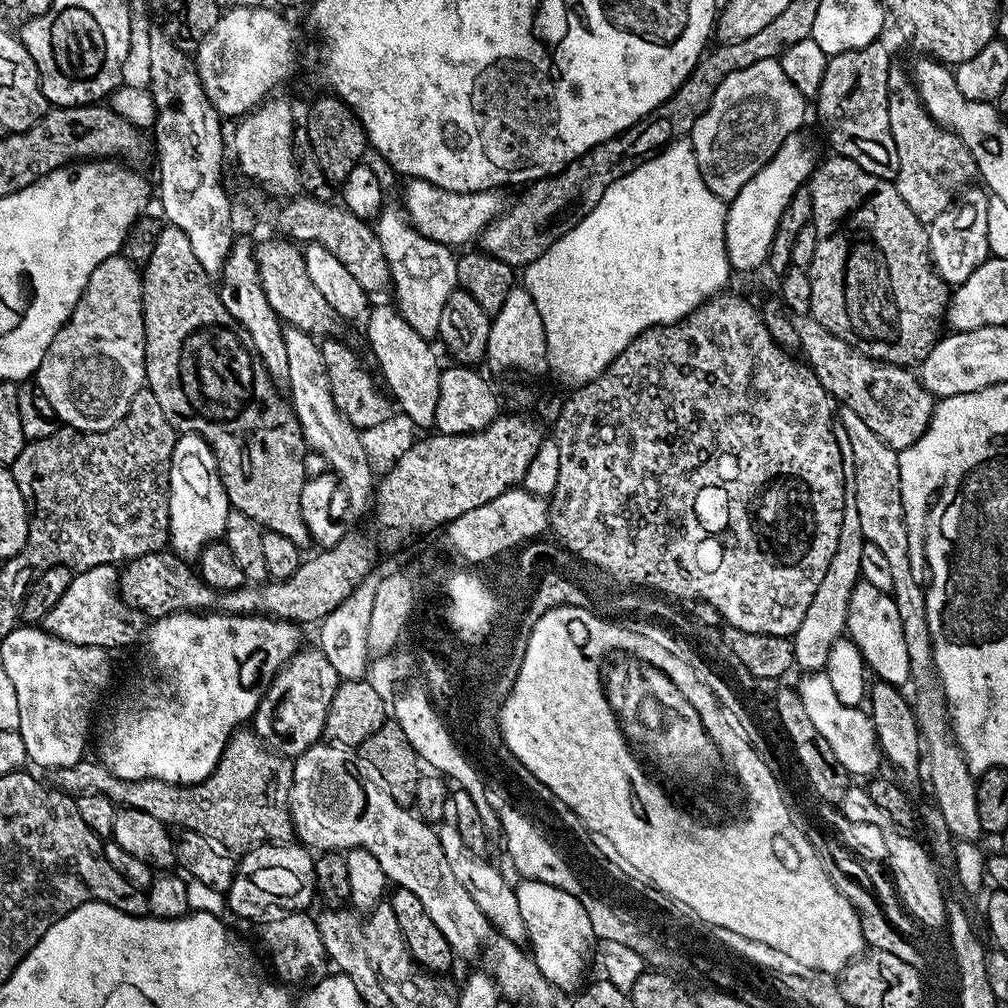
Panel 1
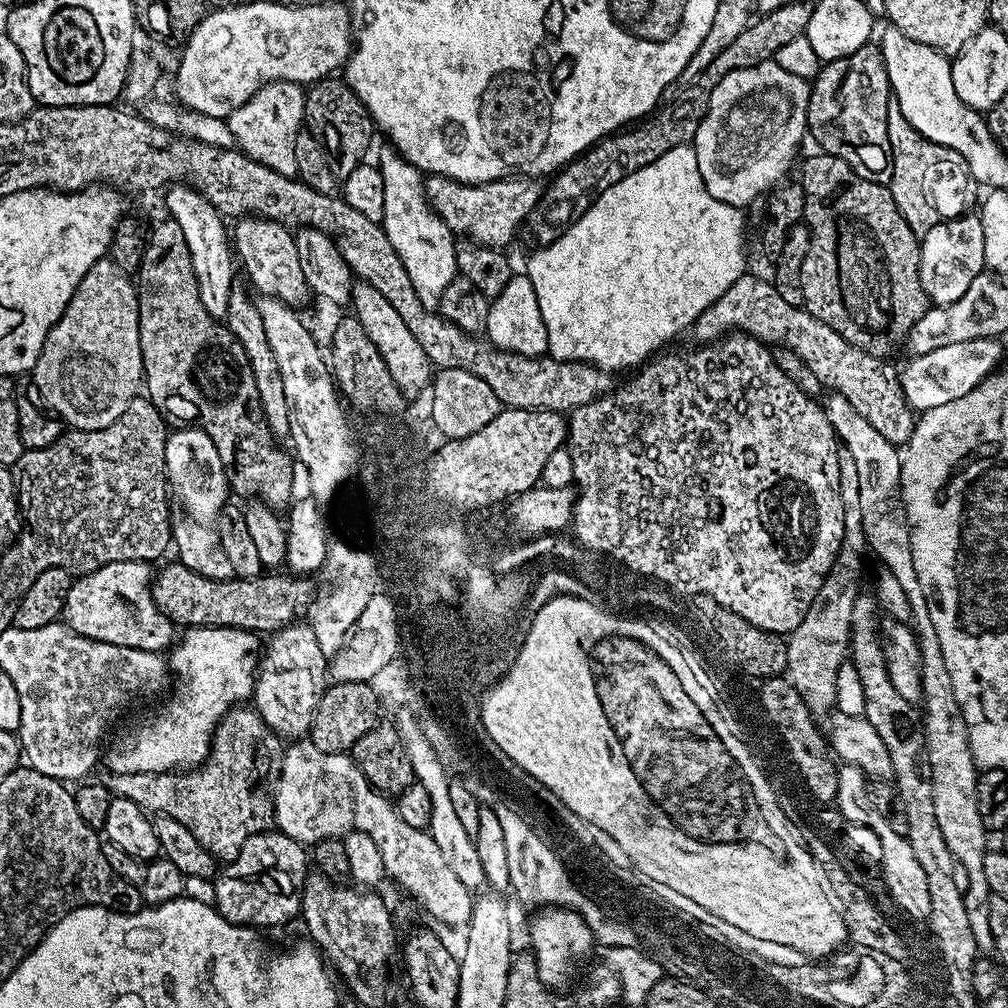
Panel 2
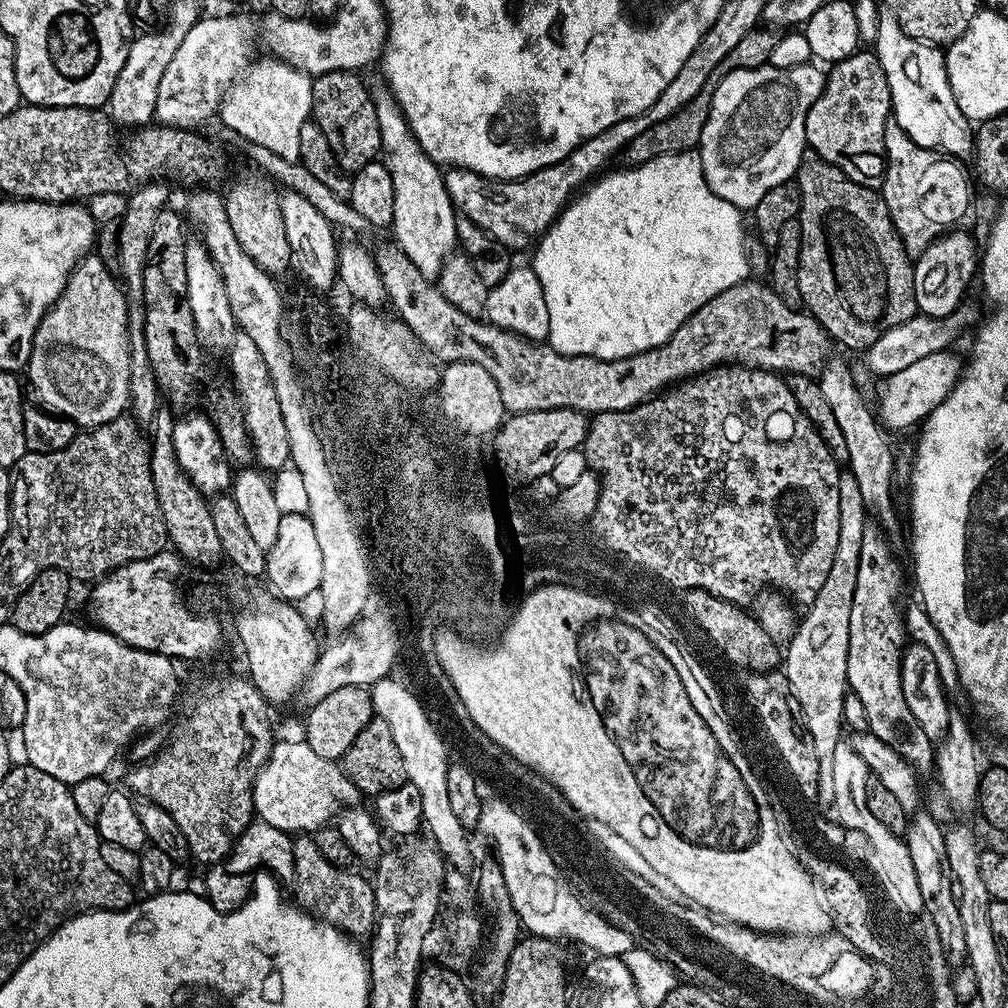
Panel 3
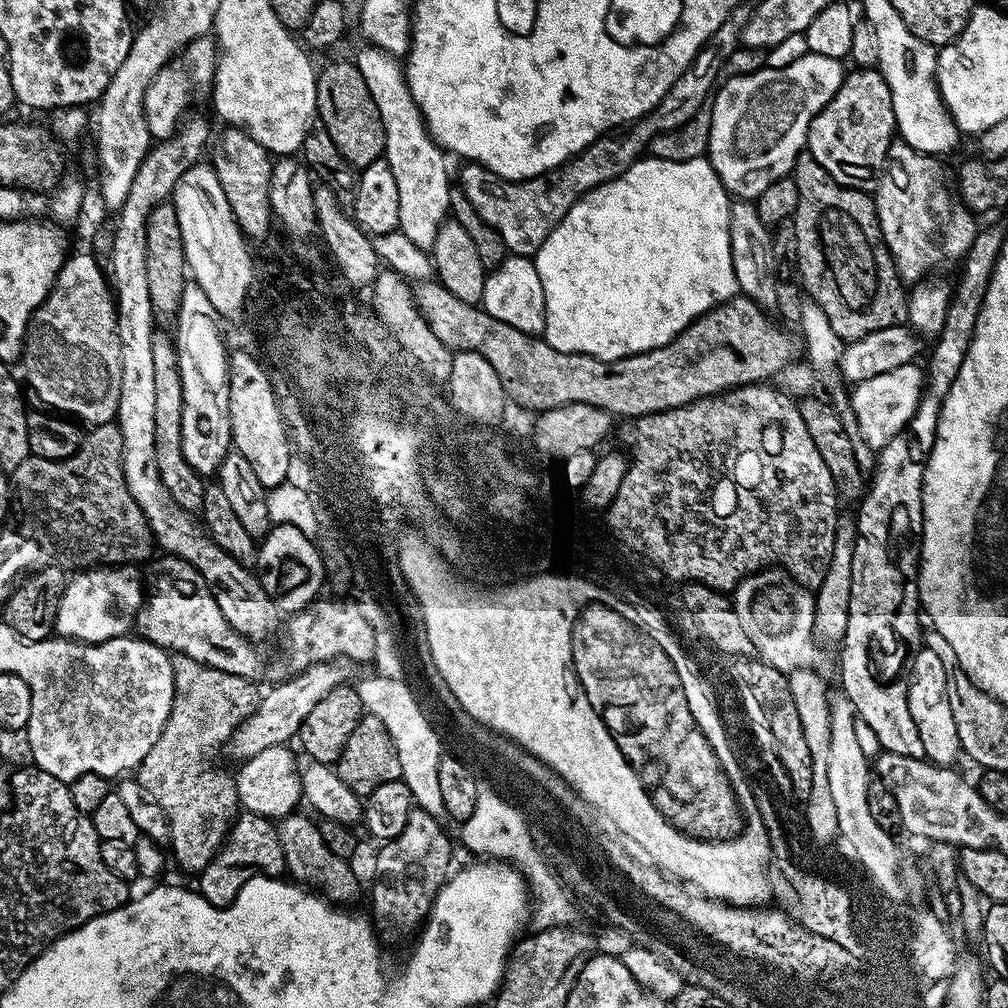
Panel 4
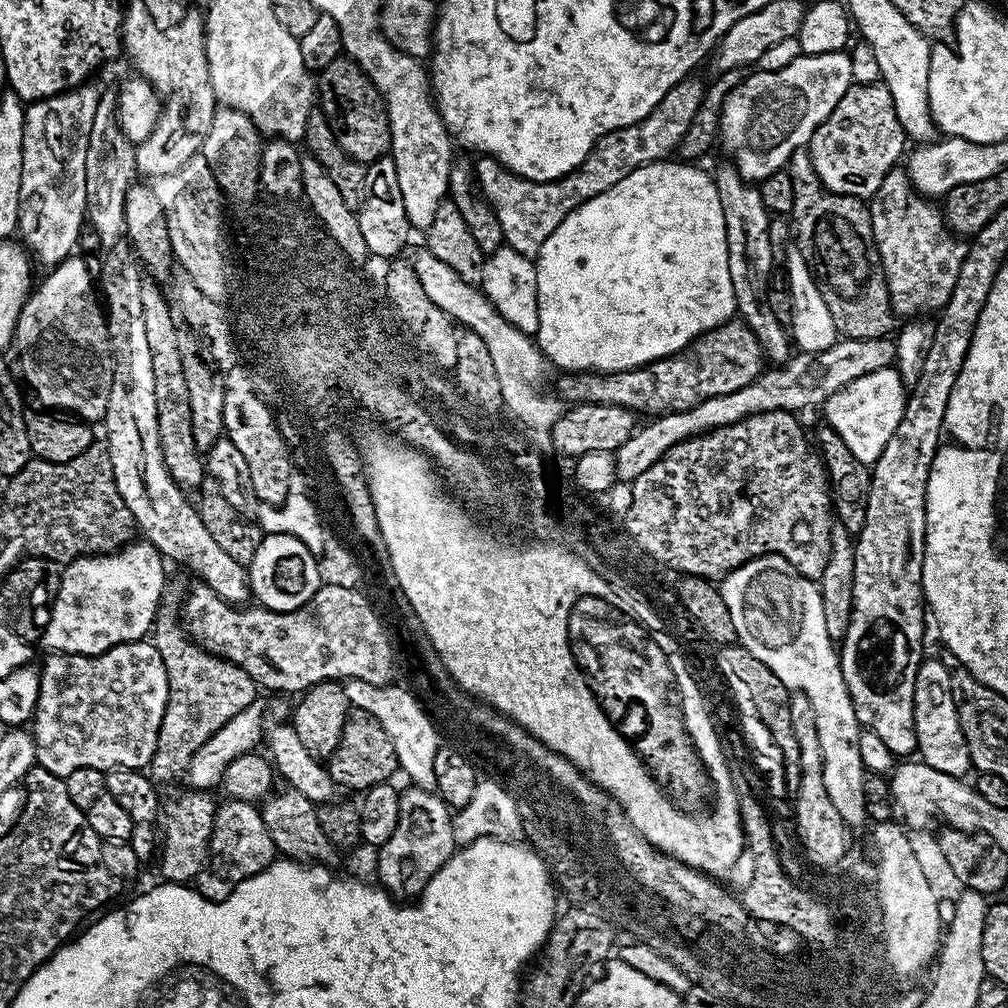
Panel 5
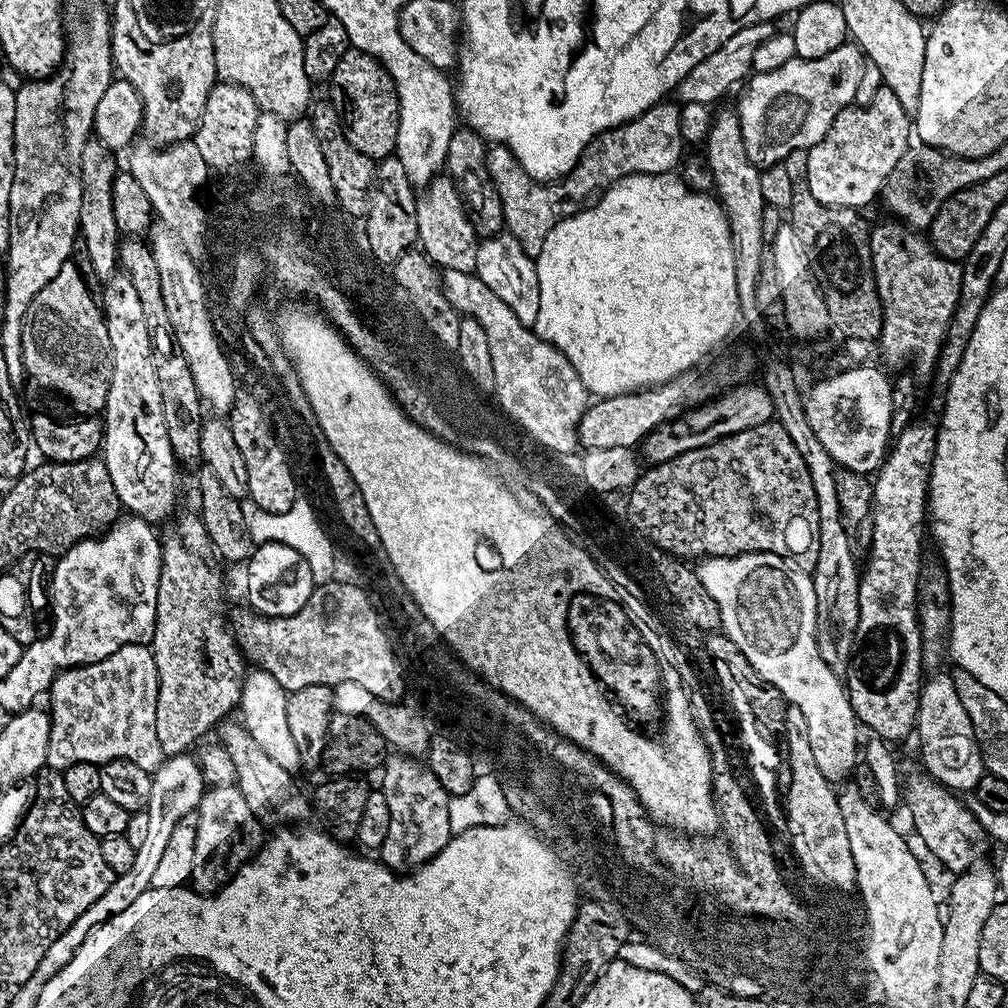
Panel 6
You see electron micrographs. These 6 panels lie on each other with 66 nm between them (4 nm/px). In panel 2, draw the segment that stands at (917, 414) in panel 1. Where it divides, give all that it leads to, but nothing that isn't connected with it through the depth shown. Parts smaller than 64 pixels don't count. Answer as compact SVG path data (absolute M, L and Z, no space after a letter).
M751 274L740 276L738 282L734 282L734 286L730 286L730 290L726 290L726 294L722 294L709 308L702 310L702 314L693 322L690 329L690 335L694 339L700 340L696 342L715 342L735 332L753 336L756 340L769 346L784 345L790 350L794 350L802 362L809 364L810 370L817 375L825 389L840 392L842 398L846 398L846 402L850 402L850 406L854 406L854 410L858 410L858 414L862 414L862 418L866 418L866 422L870 422L870 426L874 426L874 430L878 430L878 434L882 434L882 438L886 438L891 444L904 446L912 437L917 417L904 396L898 368L887 364L889 362L887 359L870 354L866 350L846 342L846 338L842 338L842 334L830 330L830 326L826 326L826 322L811 316L800 304L786 302L786 298L782 298L779 287L775 283L772 285L770 281L763 280L760 276L751 276Z

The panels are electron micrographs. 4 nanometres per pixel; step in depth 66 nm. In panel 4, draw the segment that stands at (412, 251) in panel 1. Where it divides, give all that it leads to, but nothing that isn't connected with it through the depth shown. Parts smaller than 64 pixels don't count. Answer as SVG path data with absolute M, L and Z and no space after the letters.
M364 46L354 56L354 63L366 86L370 86L374 106L378 106L378 114L382 114L383 159L388 161L390 171L398 182L398 231L410 238L415 246L431 249L434 238L438 238L438 230L449 215L452 203L448 164L444 161L446 153L429 134L408 89L405 69L397 57L388 55L380 48Z

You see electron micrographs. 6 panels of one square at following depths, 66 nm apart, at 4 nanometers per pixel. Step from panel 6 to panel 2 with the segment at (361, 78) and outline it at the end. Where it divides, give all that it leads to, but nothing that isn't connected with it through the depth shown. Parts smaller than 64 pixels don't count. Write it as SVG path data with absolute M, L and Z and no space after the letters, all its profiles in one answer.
M340 78L317 80L307 89L304 97L304 128L326 150L326 162L334 170L336 179L345 180L356 167L365 163L368 147L372 144L374 125L372 115L364 103L350 90L350 86Z

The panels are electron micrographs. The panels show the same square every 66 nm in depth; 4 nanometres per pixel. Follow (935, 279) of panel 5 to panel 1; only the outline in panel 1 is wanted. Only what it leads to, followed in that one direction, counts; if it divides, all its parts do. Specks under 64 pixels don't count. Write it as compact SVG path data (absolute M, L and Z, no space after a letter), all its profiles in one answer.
M894 62L888 71L886 83L890 134L894 134L894 146L898 146L898 170L894 183L898 194L902 194L902 202L906 202L910 210L914 210L918 219L930 222L953 203L957 189L967 185L971 176L977 175L976 163L961 140L953 132L936 123L924 109L920 93L910 79L907 67L903 68L900 62Z

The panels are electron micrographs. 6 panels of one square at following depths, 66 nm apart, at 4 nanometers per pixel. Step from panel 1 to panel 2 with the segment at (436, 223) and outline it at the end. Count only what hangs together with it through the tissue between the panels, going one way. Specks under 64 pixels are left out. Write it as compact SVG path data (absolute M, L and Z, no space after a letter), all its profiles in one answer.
M429 175L426 180L428 203L432 205L433 212L437 212L446 222L446 226L453 234L484 244L488 248L507 249L507 244L516 236L520 227L529 223L530 217L540 205L542 184L536 178L509 178L506 180L491 180L485 184L463 184L445 176Z

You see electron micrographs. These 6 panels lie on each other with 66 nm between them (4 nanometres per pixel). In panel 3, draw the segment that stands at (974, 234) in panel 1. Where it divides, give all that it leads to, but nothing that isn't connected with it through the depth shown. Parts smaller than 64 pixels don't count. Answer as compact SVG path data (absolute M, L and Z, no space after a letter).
M949 230L934 241L925 252L919 253L912 265L914 274L914 302L919 315L946 318L956 311L965 299L964 291L978 276L978 244L968 232Z

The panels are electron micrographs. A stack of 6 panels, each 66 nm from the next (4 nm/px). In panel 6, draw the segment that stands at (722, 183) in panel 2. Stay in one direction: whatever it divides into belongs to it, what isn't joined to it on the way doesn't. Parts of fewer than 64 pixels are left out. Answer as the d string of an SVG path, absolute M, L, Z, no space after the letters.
M846 42L838 46L838 50L830 50L830 54L822 58L813 60L797 58L786 62L786 66L778 66L778 70L755 73L745 83L747 86L738 106L736 105L747 157L757 168L763 170L783 162L792 152L803 152L822 142L826 130L830 130L836 115L855 101L865 63L866 57L859 47L855 43Z

